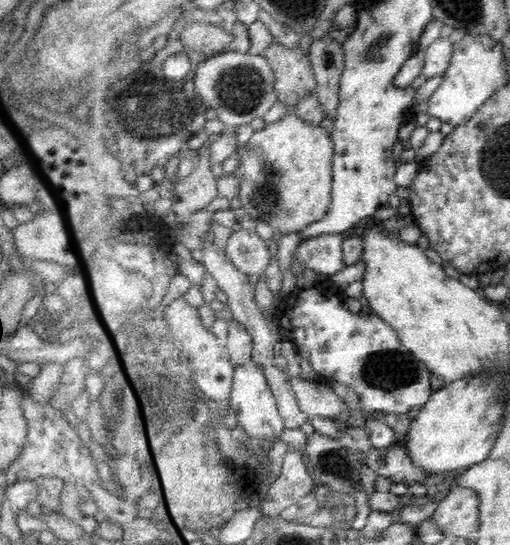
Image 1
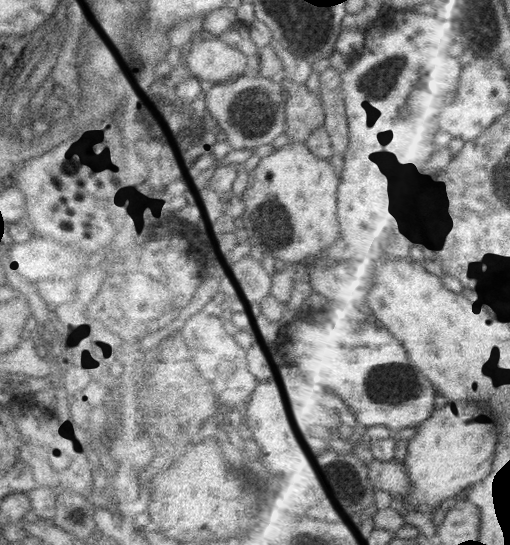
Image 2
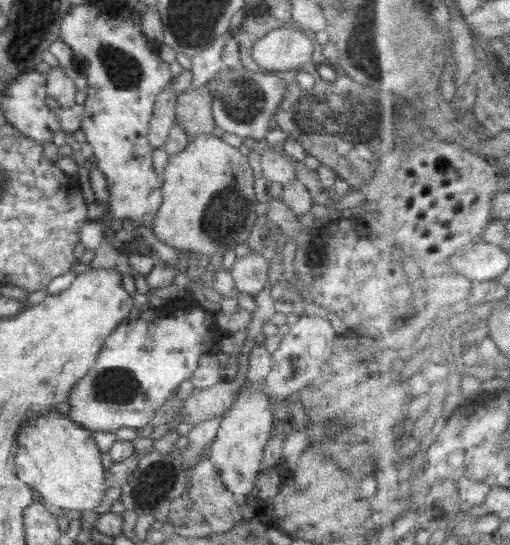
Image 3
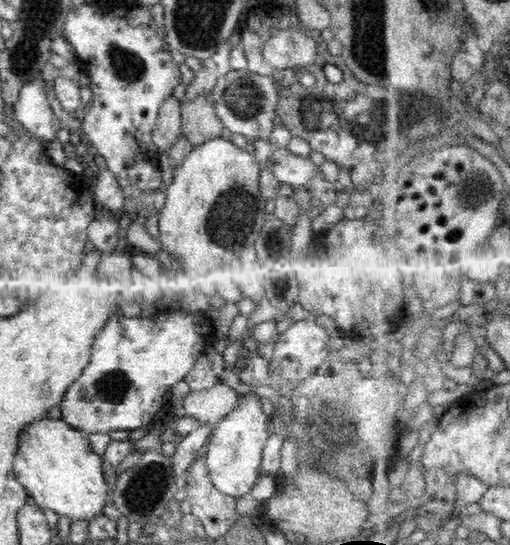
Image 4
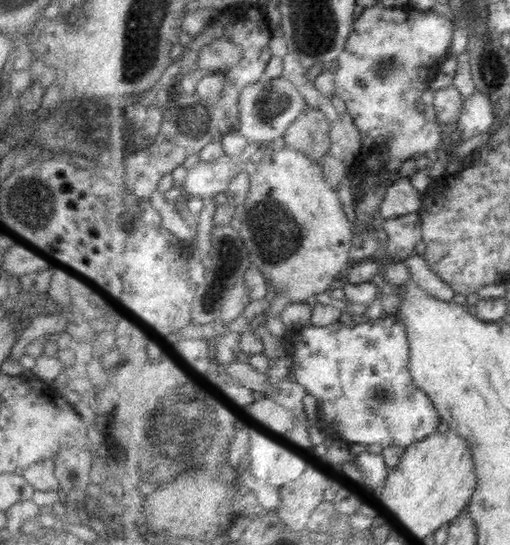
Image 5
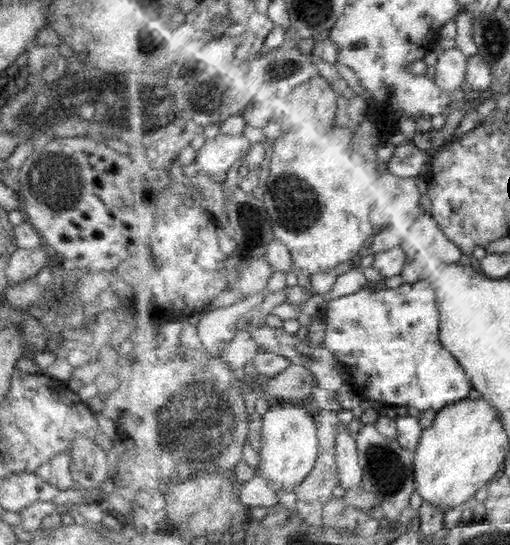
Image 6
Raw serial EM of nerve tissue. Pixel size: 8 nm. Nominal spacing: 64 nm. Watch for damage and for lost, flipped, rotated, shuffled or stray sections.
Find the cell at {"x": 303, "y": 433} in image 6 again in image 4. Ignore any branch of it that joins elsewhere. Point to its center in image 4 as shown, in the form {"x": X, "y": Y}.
{"x": 232, "y": 453}

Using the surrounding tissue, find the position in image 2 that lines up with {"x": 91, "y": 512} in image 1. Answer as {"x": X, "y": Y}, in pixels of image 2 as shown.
{"x": 88, "y": 528}

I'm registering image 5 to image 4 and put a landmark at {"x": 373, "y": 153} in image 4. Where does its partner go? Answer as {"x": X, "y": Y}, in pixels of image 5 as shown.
{"x": 135, "y": 162}

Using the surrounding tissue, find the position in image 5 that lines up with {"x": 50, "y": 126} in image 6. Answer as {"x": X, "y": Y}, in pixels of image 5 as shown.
{"x": 28, "y": 149}

